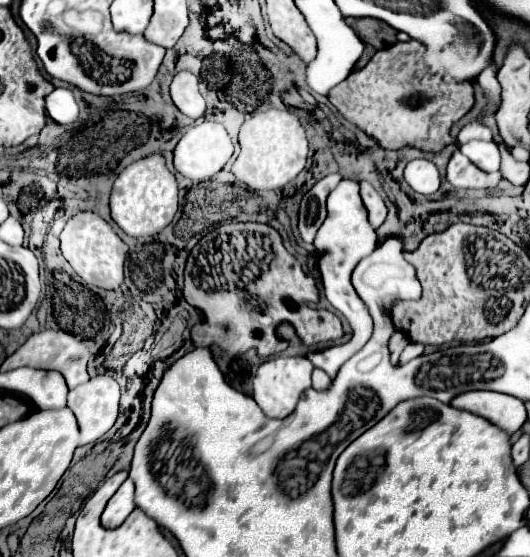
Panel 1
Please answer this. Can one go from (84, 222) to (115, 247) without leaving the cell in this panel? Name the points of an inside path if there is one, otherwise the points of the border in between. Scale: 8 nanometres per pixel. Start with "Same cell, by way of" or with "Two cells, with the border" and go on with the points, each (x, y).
Same cell, by way of (93, 245)

